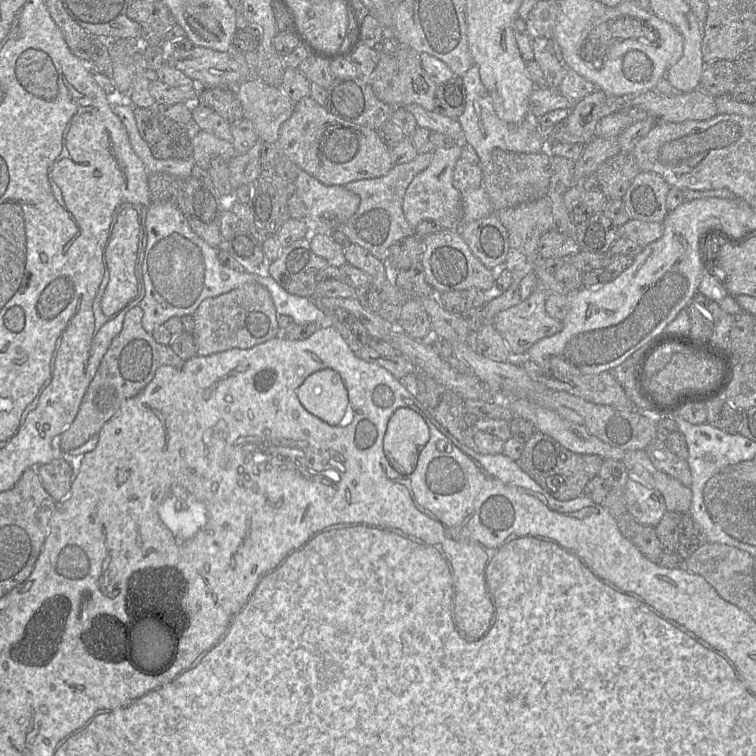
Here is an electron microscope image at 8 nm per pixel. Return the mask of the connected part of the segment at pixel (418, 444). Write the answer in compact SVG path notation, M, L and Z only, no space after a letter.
M407 407L398 408L389 419L383 439L389 466L398 472L398 460L402 463L409 452L422 456L429 437L429 427L420 414Z

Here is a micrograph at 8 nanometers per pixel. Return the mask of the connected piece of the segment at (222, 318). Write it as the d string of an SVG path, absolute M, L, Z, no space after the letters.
M246 283L216 297L203 300L192 314L196 355L208 356L233 348L249 349L281 334L271 294L261 284Z

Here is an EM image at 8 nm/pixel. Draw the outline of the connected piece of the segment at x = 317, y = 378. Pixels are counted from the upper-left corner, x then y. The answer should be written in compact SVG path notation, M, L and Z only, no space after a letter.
M322 369L308 376L297 395L309 413L329 425L347 426L352 421L347 389L333 369Z

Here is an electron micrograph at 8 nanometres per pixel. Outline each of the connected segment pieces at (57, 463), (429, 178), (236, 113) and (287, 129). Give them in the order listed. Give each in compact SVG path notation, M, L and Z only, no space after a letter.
M56 455L47 464L37 466L36 470L42 486L56 502L61 502L68 496L73 482L73 470L61 455Z
M462 143L450 148L435 148L429 166L418 173L403 197L403 213L410 226L416 228L423 220L432 220L443 229L459 230L463 224L461 192L453 185L453 172L461 158Z
M228 87L205 89L198 96L198 103L214 110L229 124L237 123L244 118L237 94Z
M310 96L295 103L292 115L280 128L277 146L299 169L329 186L344 187L350 182L380 178L394 166L391 148L380 139L377 130L334 116Z

